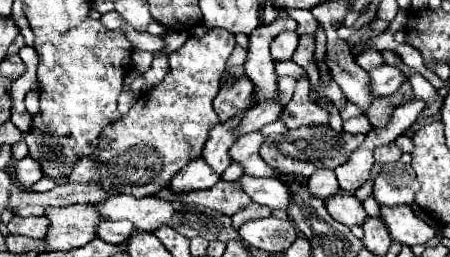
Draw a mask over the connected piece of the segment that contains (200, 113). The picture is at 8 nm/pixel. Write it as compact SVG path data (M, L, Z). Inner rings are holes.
M213 29L211 33L207 33L205 37L189 37L185 41L185 45L181 49L177 49L175 53L169 55L169 73L165 77L165 81L161 85L157 85L155 89L151 89L151 97L143 95L139 97L139 101L127 111L127 115L123 115L121 119L109 123L99 137L99 147L95 149L93 157L81 157L77 163L71 165L71 175L69 177L59 177L59 179L51 179L51 177L43 177L41 181L37 181L31 189L33 191L47 191L53 185L65 185L65 183L83 183L83 185L99 185L105 191L117 191L117 193L127 193L133 197L145 197L145 195L155 195L159 193L163 187L169 185L171 177L183 169L191 159L201 155L203 143L207 141L209 129L213 125L219 123L217 113L213 111L213 97L217 95L219 87L221 87L221 79L225 73L225 63L231 55L235 47L235 37L229 31L223 29ZM145 151L155 151L157 159L153 161L153 165L149 165L149 161L145 159Z

